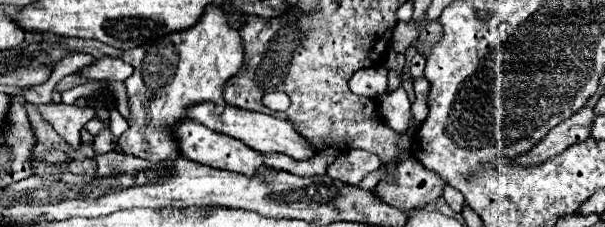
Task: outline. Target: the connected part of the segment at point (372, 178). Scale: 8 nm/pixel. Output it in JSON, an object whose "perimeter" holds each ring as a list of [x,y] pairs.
{"perimeter":[[[382,164],[379,169],[376,169],[374,173],[368,173],[360,183],[358,183],[358,187],[360,189],[374,189],[376,185],[378,185],[378,181],[382,179],[384,174],[384,169],[386,168],[388,164]]]}

